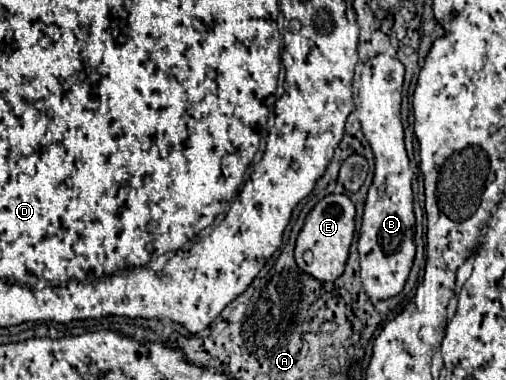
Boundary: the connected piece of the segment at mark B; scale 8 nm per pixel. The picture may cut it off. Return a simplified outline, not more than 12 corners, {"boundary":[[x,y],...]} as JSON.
{"boundary":[[363,64],[359,122],[375,156],[357,250],[363,290],[403,290],[415,258],[405,68]]}

